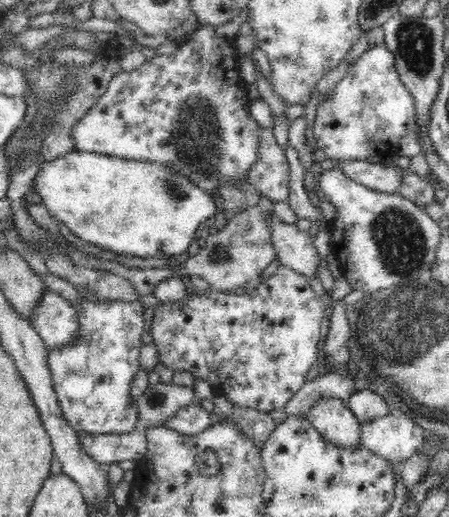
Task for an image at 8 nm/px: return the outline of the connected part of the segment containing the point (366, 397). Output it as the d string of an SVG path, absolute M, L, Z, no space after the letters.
M366 386L364 390L355 391L351 394L346 400L346 404L351 408L353 414L357 416L360 424L392 412L388 400L379 393L369 390Z

